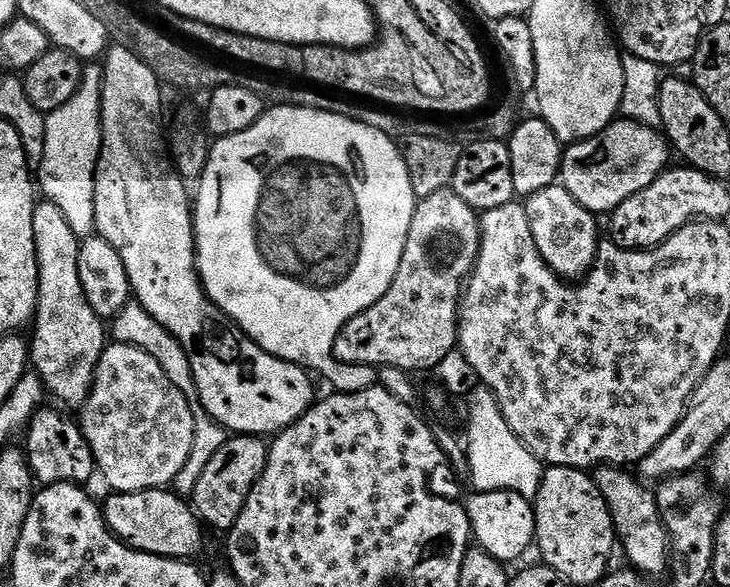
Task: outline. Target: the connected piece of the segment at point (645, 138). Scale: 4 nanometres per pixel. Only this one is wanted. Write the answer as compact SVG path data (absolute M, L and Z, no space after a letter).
M617 118L598 135L569 143L563 149L558 180L588 212L611 214L626 198L638 194L664 173L670 164L668 152L667 139L655 127Z

